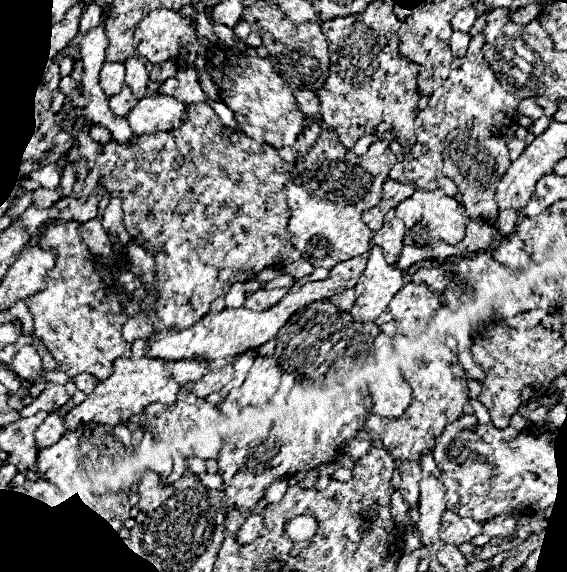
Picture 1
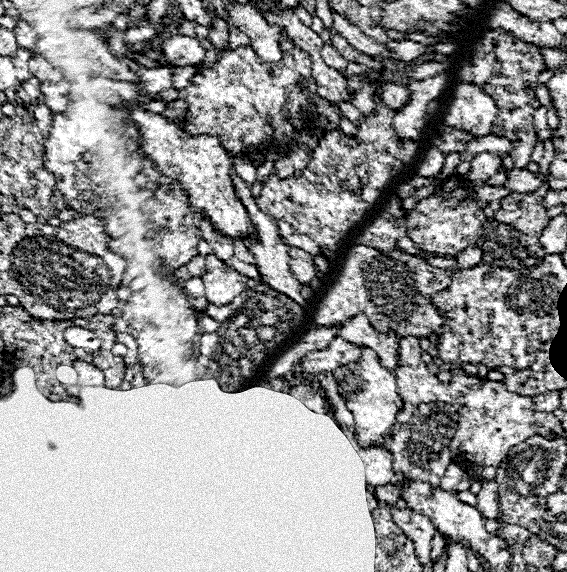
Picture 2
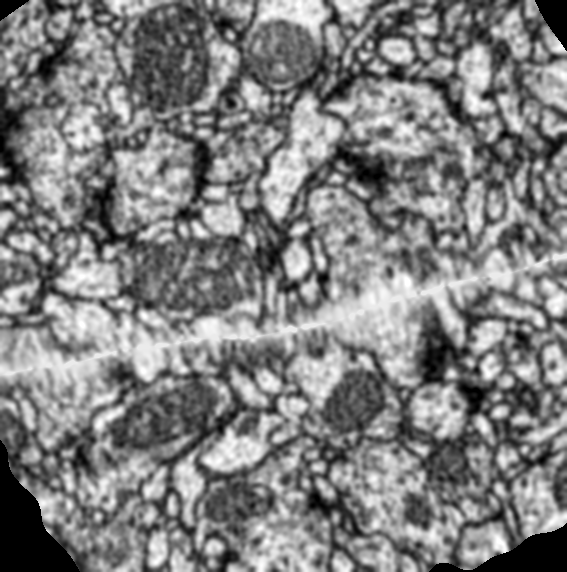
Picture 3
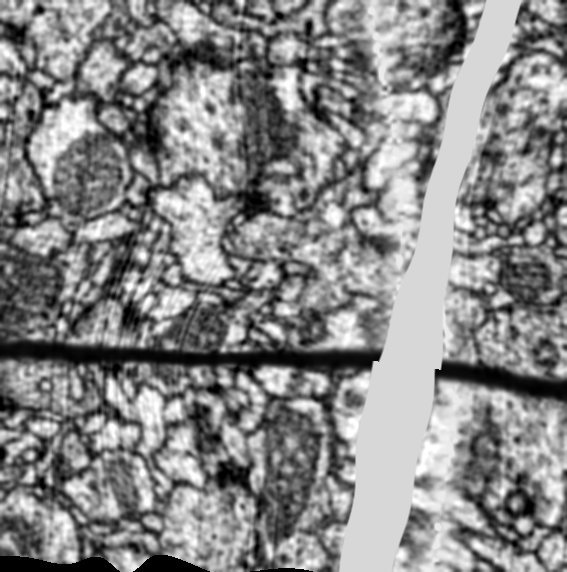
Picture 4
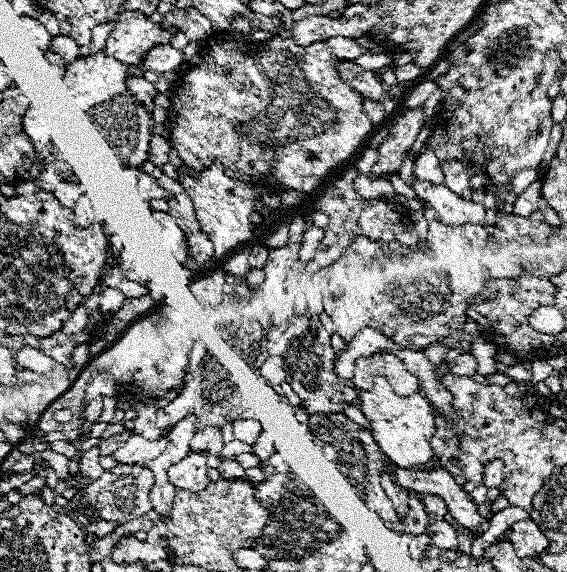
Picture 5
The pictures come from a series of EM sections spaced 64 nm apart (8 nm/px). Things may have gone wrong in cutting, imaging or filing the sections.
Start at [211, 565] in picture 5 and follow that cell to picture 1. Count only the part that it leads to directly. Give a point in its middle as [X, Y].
[521, 365]

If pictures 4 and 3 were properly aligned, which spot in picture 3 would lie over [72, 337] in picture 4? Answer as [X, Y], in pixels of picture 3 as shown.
[155, 146]

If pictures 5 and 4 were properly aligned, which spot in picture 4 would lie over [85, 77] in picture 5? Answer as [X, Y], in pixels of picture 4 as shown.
[64, 114]

